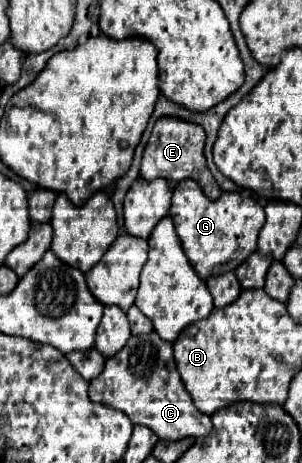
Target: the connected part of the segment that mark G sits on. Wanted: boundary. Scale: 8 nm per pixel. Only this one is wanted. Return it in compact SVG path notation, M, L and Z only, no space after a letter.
M185 179L175 185L169 217L175 223L181 247L201 279L231 273L257 249L257 237L263 227L263 205L245 193L223 193L217 201L203 195L199 183Z

